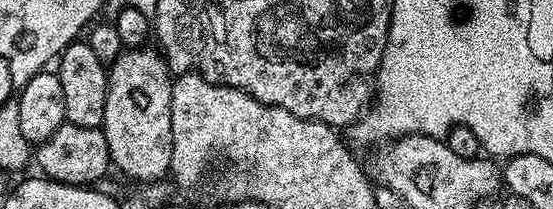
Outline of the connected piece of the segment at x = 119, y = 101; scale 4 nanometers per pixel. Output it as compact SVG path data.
M154 46L125 49L109 65L108 98L104 102L101 129L108 138L111 165L134 180L161 181L169 173L173 85L166 57Z

